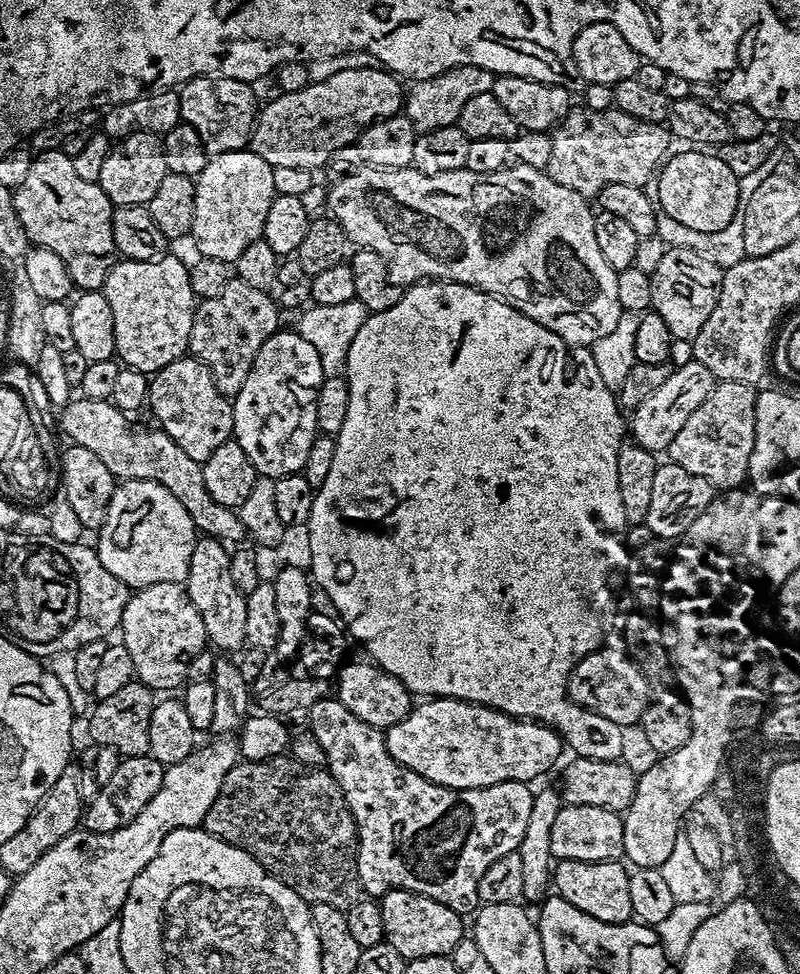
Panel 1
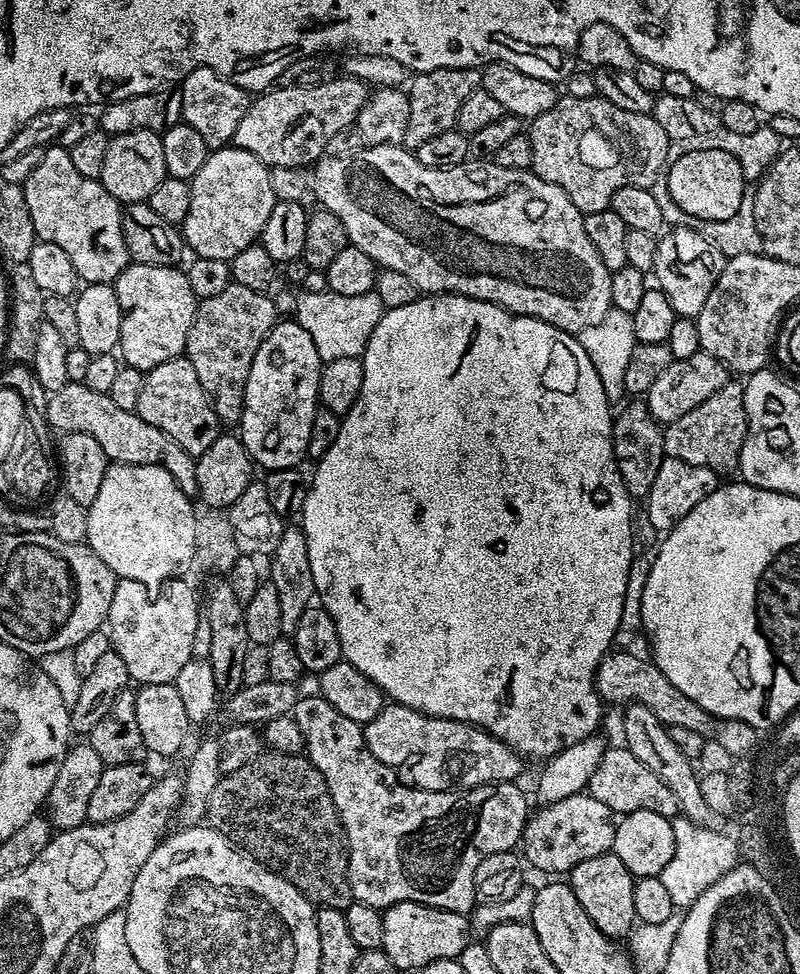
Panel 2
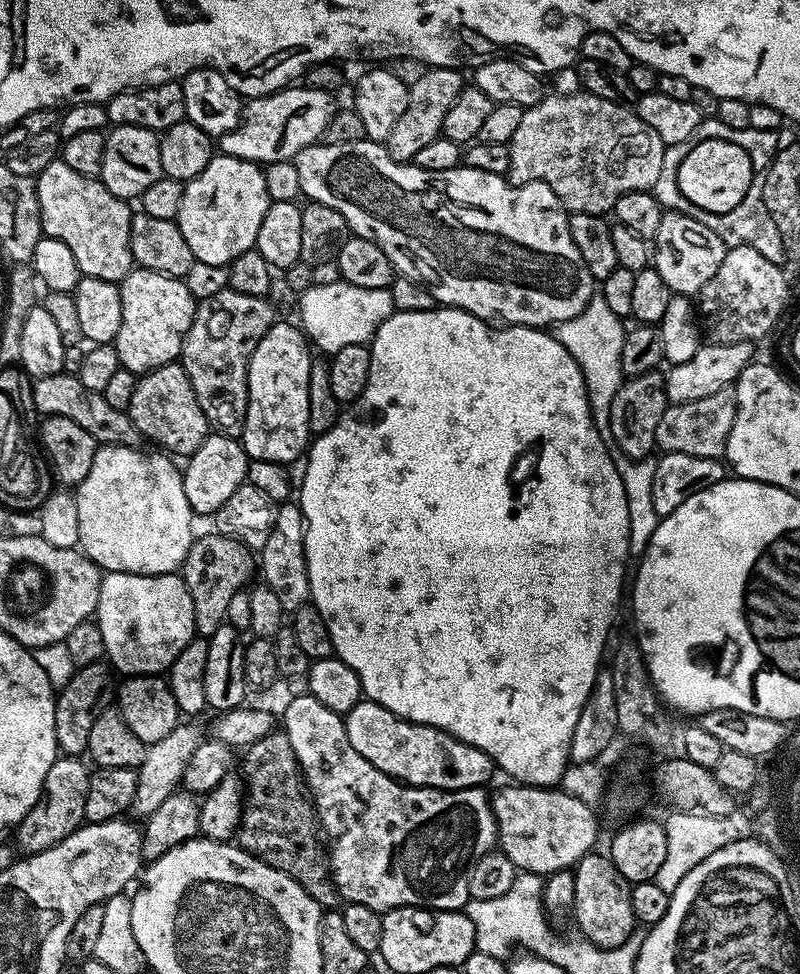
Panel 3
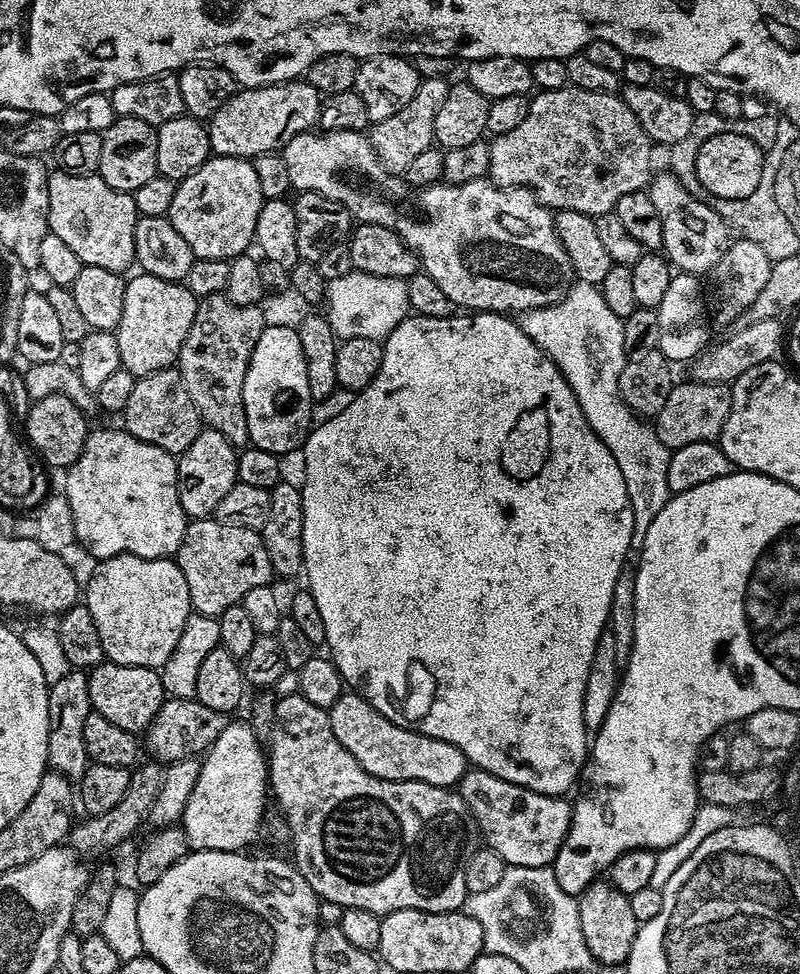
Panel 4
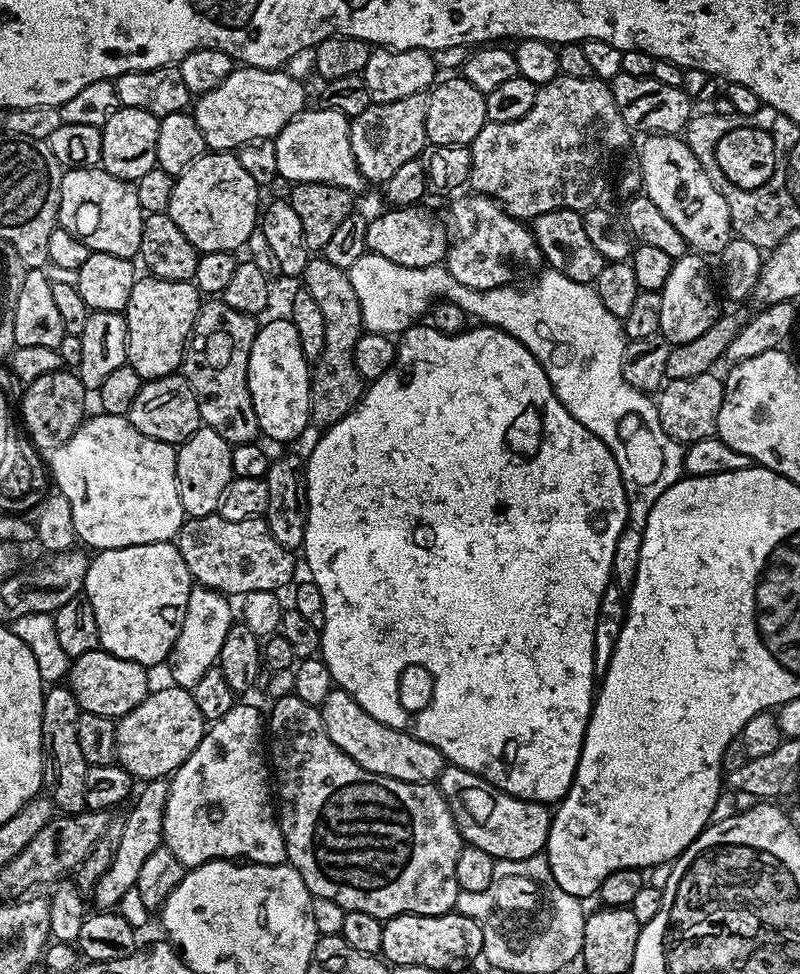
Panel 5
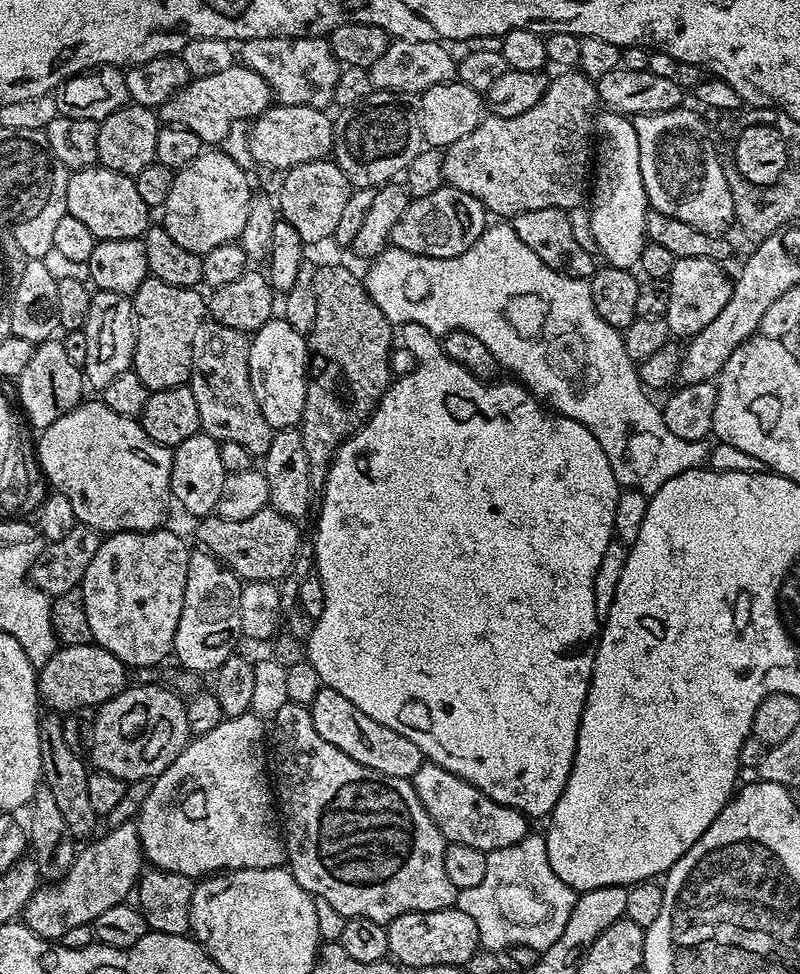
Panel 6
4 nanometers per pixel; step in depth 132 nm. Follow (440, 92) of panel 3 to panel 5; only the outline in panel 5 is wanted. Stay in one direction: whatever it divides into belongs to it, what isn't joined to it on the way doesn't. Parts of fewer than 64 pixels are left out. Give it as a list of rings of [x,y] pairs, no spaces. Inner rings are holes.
[[[427,95],[408,96],[385,104],[369,104],[362,114],[351,117],[349,126],[350,149],[354,162],[369,185],[383,186],[406,162],[417,159],[428,144],[426,134]]]

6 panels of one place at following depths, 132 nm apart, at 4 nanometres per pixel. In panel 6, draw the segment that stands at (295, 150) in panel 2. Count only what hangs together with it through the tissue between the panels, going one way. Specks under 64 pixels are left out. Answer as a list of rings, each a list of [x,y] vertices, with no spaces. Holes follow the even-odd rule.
[[[234,66],[230,70],[222,70],[219,74],[210,74],[210,78],[193,78],[188,85],[174,98],[170,98],[158,109],[158,116],[165,125],[173,128],[194,130],[198,138],[206,146],[219,146],[226,138],[226,130],[239,120],[251,121],[260,116],[274,97],[270,86],[262,82],[254,70],[243,66]]]

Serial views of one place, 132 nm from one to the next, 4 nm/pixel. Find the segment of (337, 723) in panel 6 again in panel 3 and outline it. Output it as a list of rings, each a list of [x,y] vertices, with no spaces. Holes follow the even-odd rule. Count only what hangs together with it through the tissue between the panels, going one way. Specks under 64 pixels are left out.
[[[361,698],[344,716],[344,725],[350,746],[362,754],[378,770],[387,776],[421,788],[442,788],[451,790],[457,787],[458,781],[464,786],[487,785],[488,775],[494,772],[494,761],[491,756],[482,755],[477,748],[468,748],[466,754],[472,760],[480,759],[480,764],[469,768],[456,769],[456,752],[452,749],[453,737],[428,724],[411,724],[401,720],[378,702]],[[460,779],[460,780],[456,780]]]

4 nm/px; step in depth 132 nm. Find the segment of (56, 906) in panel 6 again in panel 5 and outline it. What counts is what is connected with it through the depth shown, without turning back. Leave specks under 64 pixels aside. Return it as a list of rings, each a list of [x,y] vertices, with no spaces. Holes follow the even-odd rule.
[[[167,779],[147,781],[141,787],[143,788],[142,792],[140,794],[138,792],[135,799],[131,801],[132,809],[129,810],[128,816],[126,815],[124,820],[122,842],[118,842],[114,862],[110,862],[110,870],[106,870],[106,874],[102,874],[102,878],[98,878],[96,883],[94,899],[96,899],[95,907],[97,909],[115,909],[123,894],[136,887],[138,874],[142,870],[143,864],[146,863],[146,858],[150,858],[150,854],[154,854],[154,850],[158,850],[162,846],[168,785]]]

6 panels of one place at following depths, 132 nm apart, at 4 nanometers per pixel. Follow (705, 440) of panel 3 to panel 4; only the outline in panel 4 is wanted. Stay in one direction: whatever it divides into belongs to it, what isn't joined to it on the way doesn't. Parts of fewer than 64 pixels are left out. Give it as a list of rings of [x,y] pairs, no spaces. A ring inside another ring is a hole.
[[[689,379],[687,383],[673,383],[670,394],[666,394],[662,410],[658,410],[654,417],[656,436],[669,450],[692,442],[719,441],[720,432],[726,426],[730,414],[732,389],[728,384],[711,384],[693,379]]]

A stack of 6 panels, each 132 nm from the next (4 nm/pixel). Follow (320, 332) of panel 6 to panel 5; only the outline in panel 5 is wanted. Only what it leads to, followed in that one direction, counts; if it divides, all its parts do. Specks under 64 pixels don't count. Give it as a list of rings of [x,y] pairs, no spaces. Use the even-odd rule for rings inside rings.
[[[323,258],[309,259],[302,277],[302,288],[318,302],[325,319],[325,346],[319,359],[311,369],[312,377],[312,415],[313,425],[327,426],[338,422],[344,415],[355,408],[356,401],[364,395],[365,381],[355,368],[353,352],[355,344],[362,335],[364,319],[360,313],[357,295],[350,286],[347,271],[334,266],[334,262]]]

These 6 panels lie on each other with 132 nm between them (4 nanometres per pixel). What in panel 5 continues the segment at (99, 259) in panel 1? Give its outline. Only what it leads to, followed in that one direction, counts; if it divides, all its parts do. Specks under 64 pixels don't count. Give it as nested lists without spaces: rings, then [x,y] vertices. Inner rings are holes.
[[[70,168],[64,172],[60,187],[60,219],[59,227],[70,230],[74,238],[78,238],[88,248],[89,252],[114,254],[114,258],[132,260],[139,257],[142,246],[142,226],[145,212],[138,202],[135,183],[114,178],[103,168]]]

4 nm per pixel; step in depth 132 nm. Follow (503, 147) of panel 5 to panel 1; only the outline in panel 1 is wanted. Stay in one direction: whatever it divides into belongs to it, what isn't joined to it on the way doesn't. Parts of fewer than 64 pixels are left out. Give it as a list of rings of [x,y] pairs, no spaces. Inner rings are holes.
[[[614,106],[604,110],[573,107],[550,135],[548,177],[585,198],[599,197],[603,188],[615,184],[639,188],[651,185],[670,152],[670,133],[664,124],[630,118]]]

